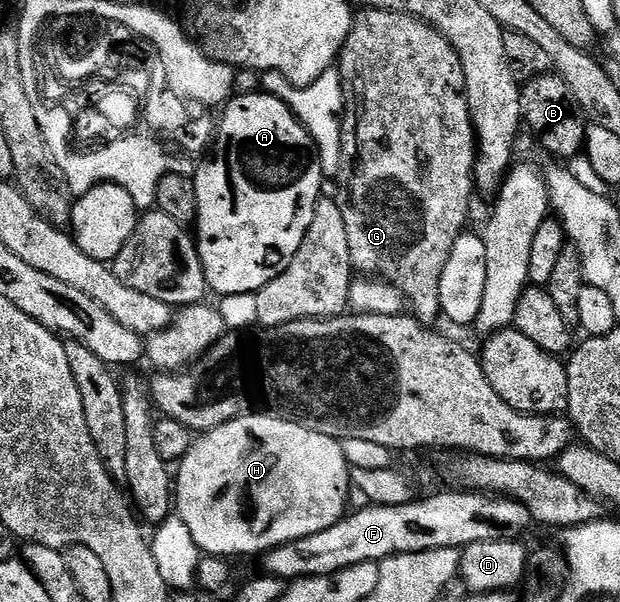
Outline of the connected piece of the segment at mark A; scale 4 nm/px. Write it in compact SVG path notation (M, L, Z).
M259 91L235 96L226 102L221 113L214 154L210 161L203 165L201 162L193 174L198 203L198 254L209 292L218 293L219 298L257 293L284 272L292 263L292 255L300 251L300 243L304 243L304 235L312 227L316 203L324 196L322 160L316 143L284 102Z

